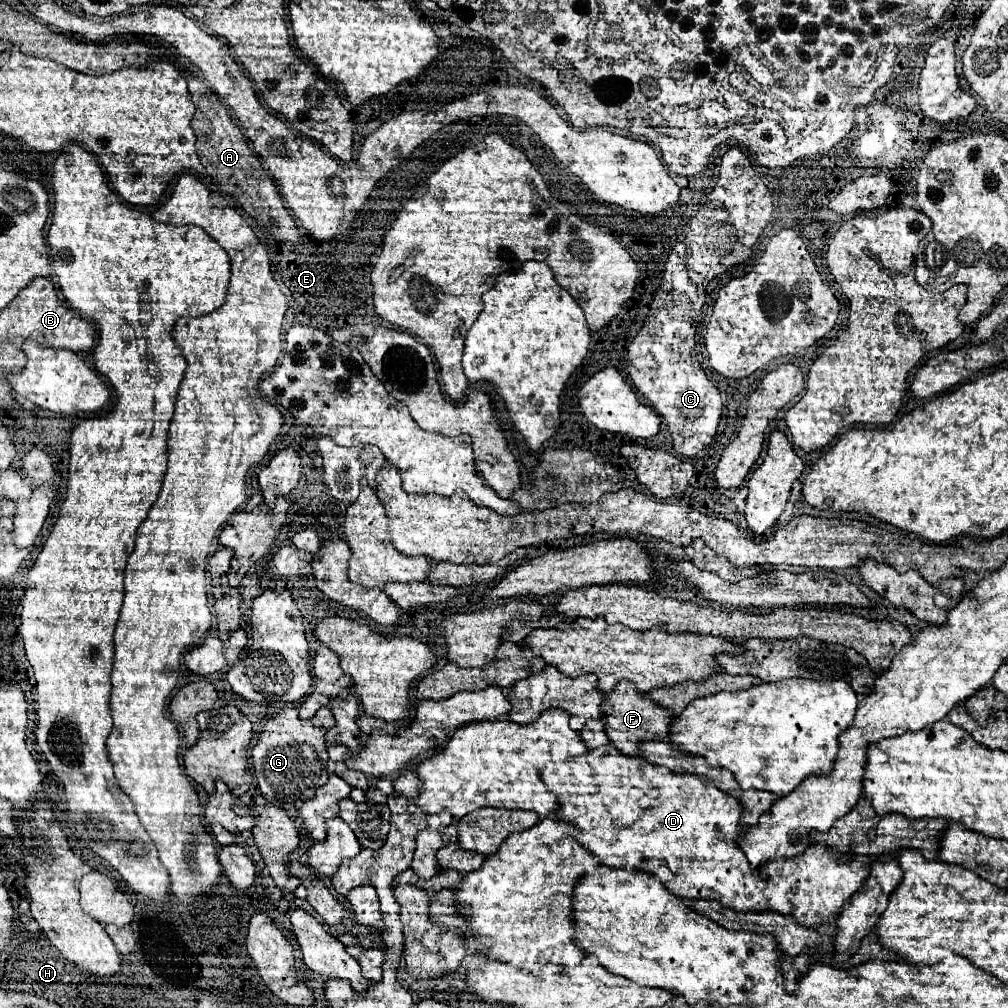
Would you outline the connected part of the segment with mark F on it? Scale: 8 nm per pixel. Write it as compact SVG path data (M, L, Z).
M621 682L609 694L605 694L605 730L611 744L625 756L637 756L641 742L645 740L665 740L669 742L669 726L673 724L673 714L661 708L643 692L635 688L633 682Z

